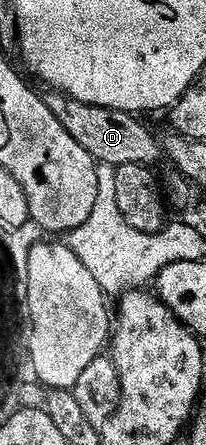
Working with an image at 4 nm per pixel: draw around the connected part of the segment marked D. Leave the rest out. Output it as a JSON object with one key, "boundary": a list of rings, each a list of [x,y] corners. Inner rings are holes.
{"boundary":[[[49,90],[43,96],[44,104],[58,117],[62,129],[90,153],[97,163],[105,163],[118,168],[122,165],[142,165],[152,167],[162,159],[162,143],[144,123],[139,123],[135,114],[126,111],[111,111],[98,105],[86,105],[77,99],[69,99],[67,95]]]}

